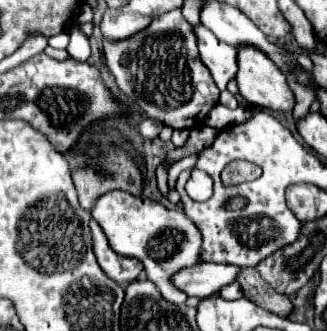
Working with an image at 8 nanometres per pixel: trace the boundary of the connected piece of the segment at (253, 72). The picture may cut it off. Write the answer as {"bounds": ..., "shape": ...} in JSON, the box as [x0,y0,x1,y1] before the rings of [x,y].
{"bounds":[237,47,295,113],"shape":[[[241,47],[237,55],[237,85],[241,97],[257,107],[275,113],[289,113],[295,107],[295,95],[285,75],[257,49]]]}

